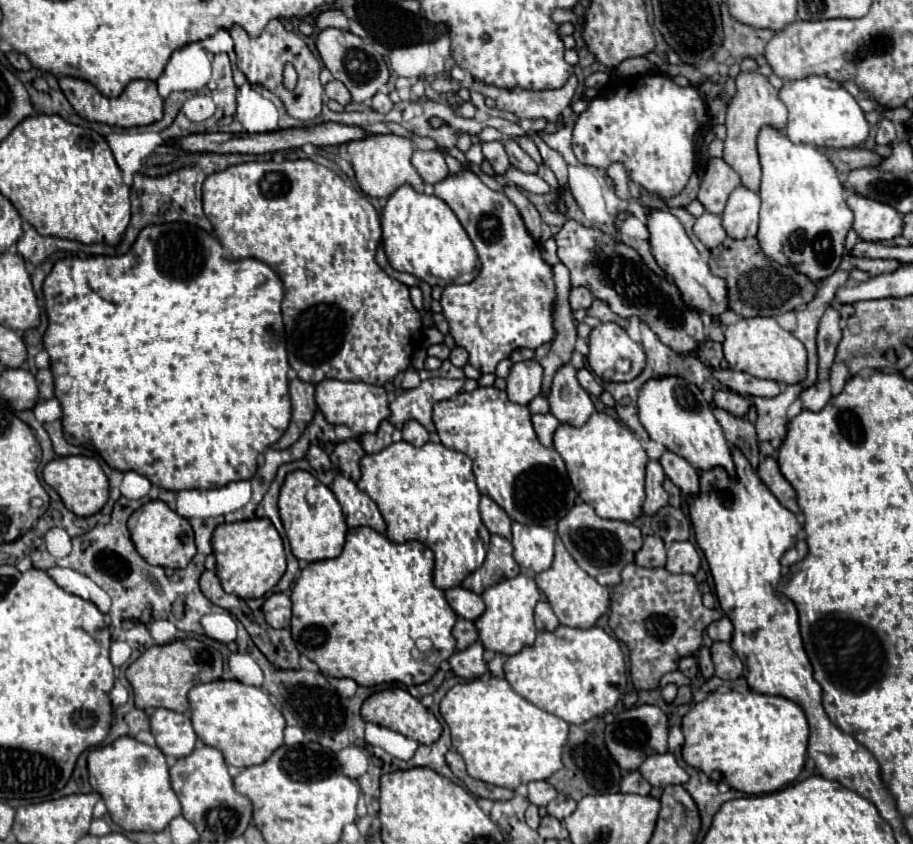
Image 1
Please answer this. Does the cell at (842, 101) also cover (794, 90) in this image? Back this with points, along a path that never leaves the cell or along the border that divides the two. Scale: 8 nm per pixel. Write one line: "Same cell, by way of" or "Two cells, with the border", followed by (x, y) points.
Same cell, by way of (840, 99)

